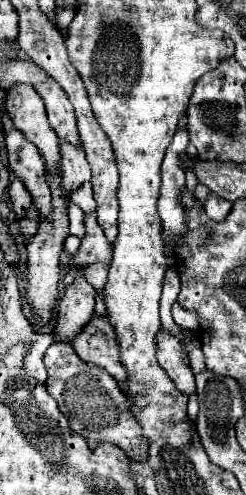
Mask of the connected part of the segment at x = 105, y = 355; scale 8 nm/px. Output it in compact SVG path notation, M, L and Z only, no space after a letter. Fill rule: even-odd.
M108 315L92 317L70 343L82 361L106 369L122 389L128 385L130 375L120 361L120 345Z

